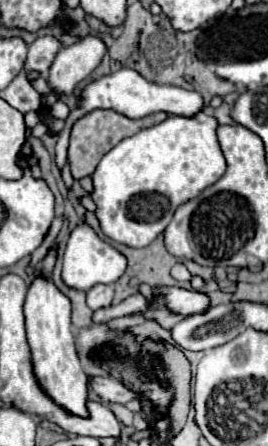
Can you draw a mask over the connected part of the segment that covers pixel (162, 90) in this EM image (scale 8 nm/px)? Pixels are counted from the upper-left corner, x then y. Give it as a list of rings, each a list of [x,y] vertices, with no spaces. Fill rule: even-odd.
[[[120,69],[116,73],[110,73],[106,77],[92,81],[82,91],[78,103],[80,103],[80,107],[68,115],[66,127],[60,131],[60,139],[56,145],[56,165],[60,169],[66,165],[66,149],[68,149],[68,135],[70,135],[72,123],[92,109],[112,109],[112,111],[118,111],[118,113],[130,117],[130,119],[140,119],[146,115],[154,115],[158,111],[166,111],[168,115],[198,115],[198,111],[204,111],[204,99],[200,93],[188,91],[182,87],[174,87],[174,85],[150,83],[148,79],[138,75],[138,71],[134,71],[134,69]]]

